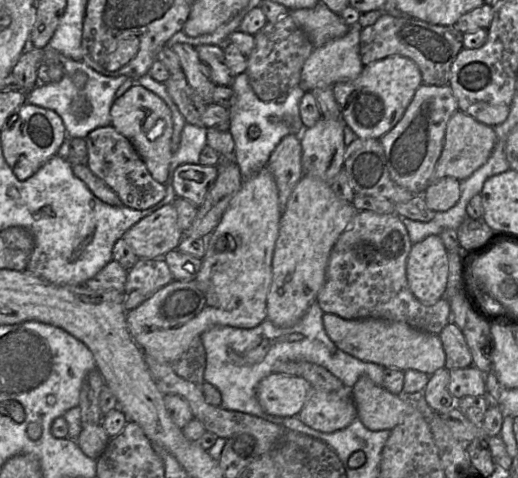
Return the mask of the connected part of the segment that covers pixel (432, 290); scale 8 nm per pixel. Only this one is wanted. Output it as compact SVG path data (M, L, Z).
M430 235L412 245L406 262L407 283L425 305L445 296L449 275L448 251L439 235Z

